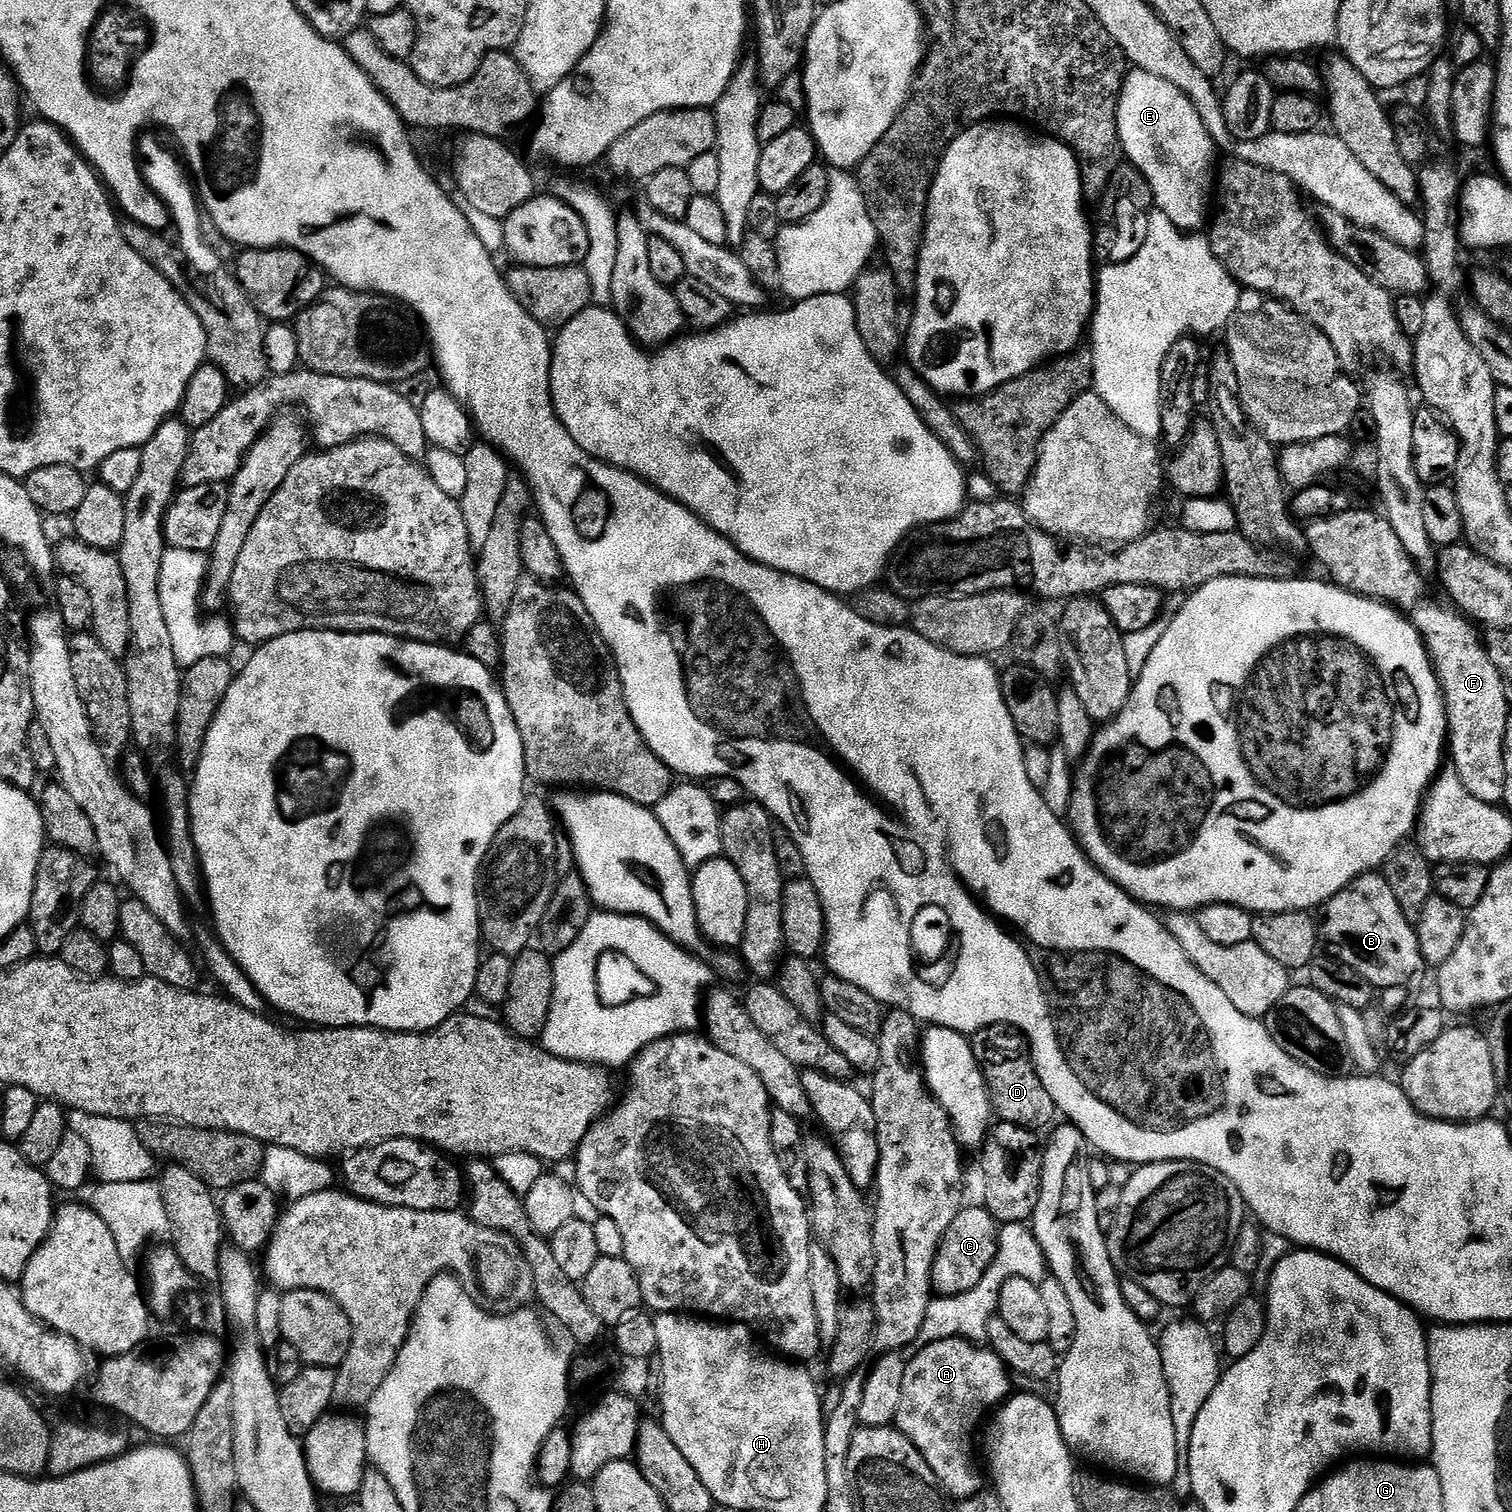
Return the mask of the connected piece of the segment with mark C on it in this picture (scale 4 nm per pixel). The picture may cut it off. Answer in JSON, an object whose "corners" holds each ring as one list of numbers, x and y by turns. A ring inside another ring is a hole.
{"corners":[[983,1206,968,1207,961,1207,954,1222,950,1222,950,1228,941,1240,933,1264,932,1291,941,1297,966,1294,974,1290,974,1286,982,1282,983,1275,994,1262,999,1238,998,1221]]}

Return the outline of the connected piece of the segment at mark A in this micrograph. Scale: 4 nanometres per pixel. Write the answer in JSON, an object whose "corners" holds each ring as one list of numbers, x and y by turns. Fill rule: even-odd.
{"corners":[[961,1337,927,1345,906,1363,895,1427,921,1452,936,1475,935,1483,953,1501,970,1499,985,1487,976,1465,976,1427,988,1411,987,1416,1009,1399,1011,1379,1008,1365,991,1347]]}

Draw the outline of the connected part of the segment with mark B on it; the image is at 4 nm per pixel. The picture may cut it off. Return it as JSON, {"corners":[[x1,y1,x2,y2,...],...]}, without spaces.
{"corners":[[1383,874,1357,876,1336,897,1323,905,1322,940,1337,952,1339,963,1352,967,1374,989,1403,988,1426,968,1416,944,1416,929,1402,914,1394,890]]}

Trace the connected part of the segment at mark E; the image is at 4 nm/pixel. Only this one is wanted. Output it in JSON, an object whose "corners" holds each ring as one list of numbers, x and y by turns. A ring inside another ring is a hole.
{"corners":[[1132,70,1124,78,1116,121,1123,155,1148,180,1155,207,1181,232,1199,233,1210,216,1218,149,1190,98,1154,74]]}

